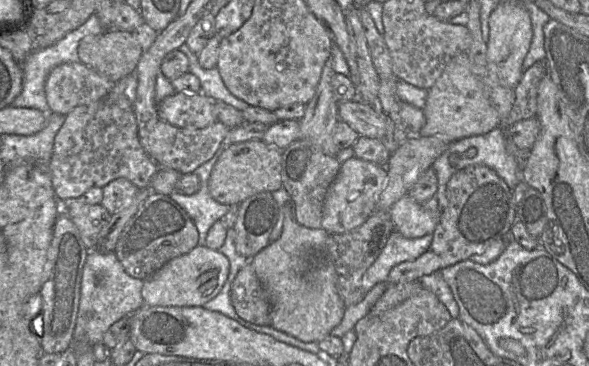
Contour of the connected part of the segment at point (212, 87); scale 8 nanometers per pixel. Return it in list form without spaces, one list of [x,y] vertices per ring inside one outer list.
[[[186,43],[181,45],[179,50],[188,58],[189,72],[199,78],[203,94],[214,98],[216,101],[234,106],[241,112],[246,109],[247,103],[231,94],[216,67],[211,69],[201,67],[198,62],[198,55],[193,53]]]

